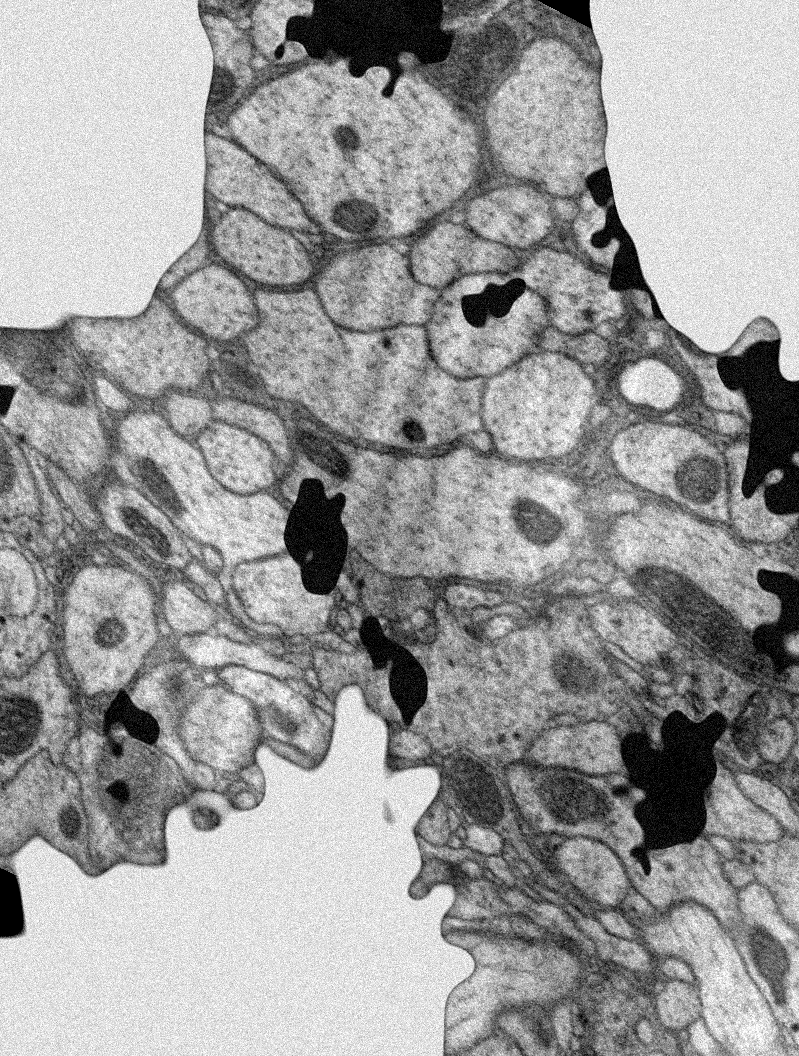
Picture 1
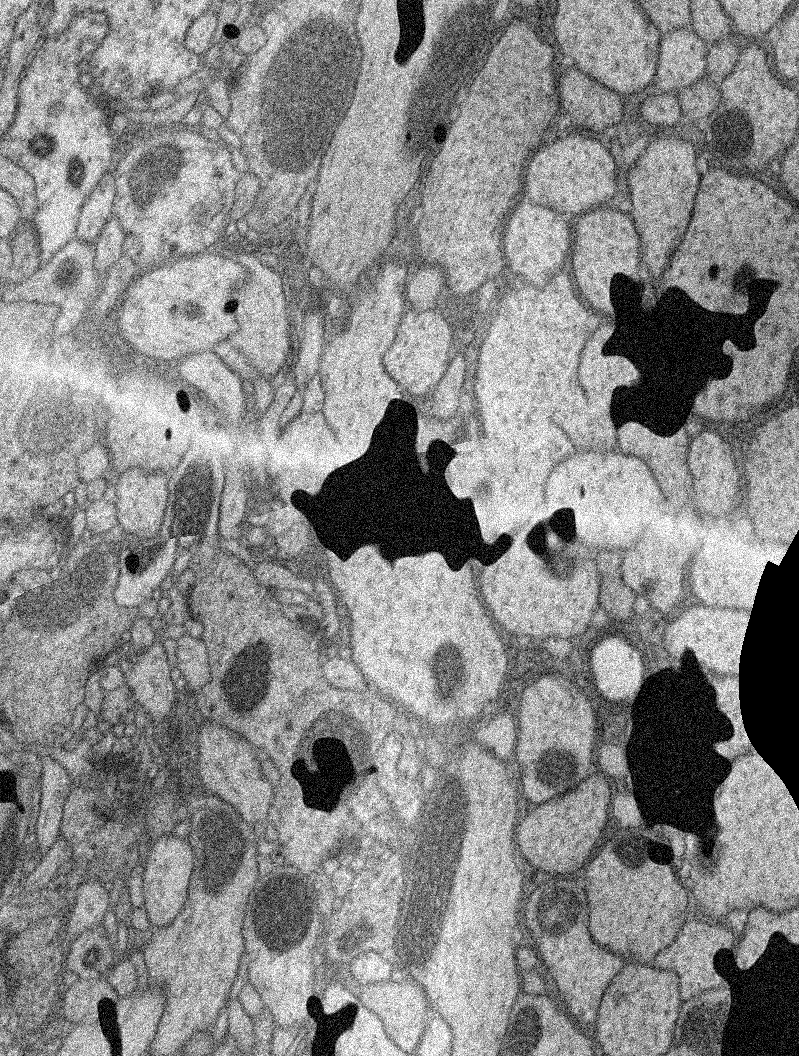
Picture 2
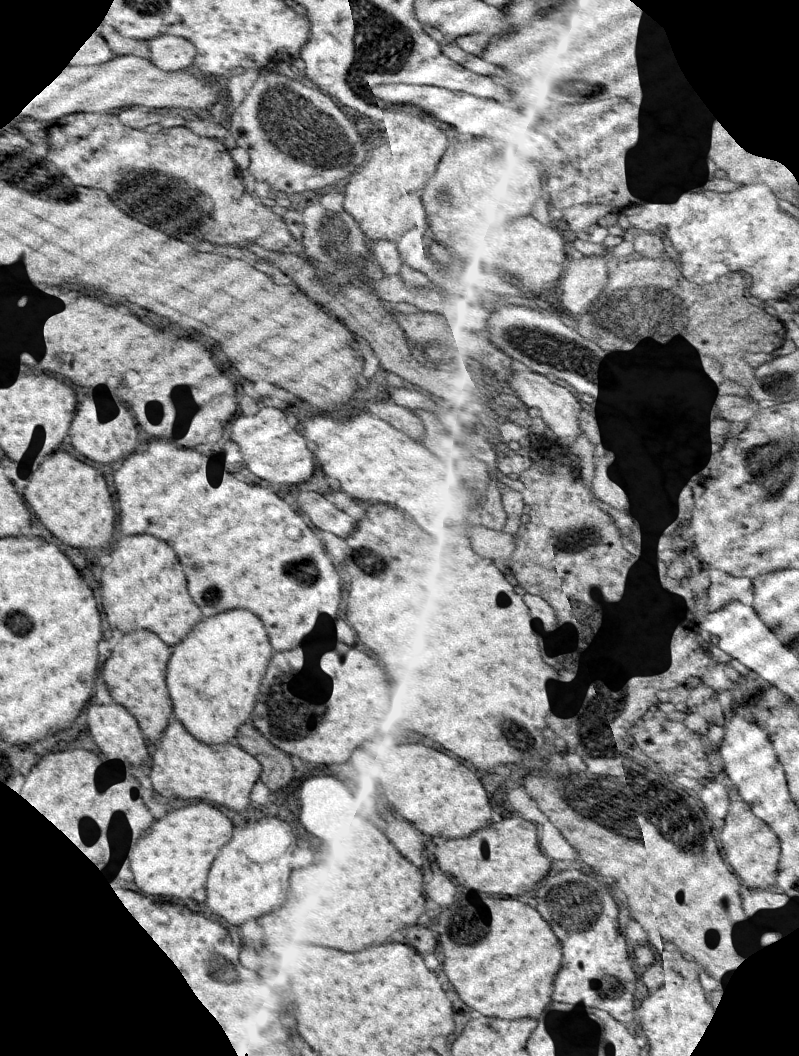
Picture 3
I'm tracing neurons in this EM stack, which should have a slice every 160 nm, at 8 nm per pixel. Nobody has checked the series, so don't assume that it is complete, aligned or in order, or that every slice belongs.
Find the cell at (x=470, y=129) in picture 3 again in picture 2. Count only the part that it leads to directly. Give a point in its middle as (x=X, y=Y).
(x=94, y=213)

